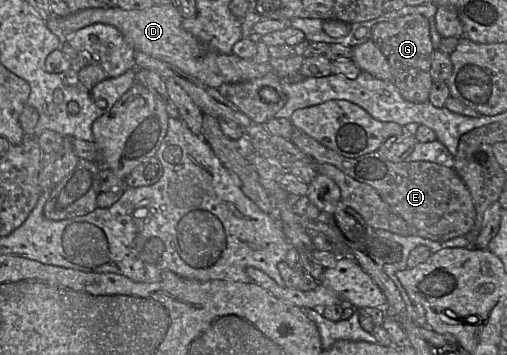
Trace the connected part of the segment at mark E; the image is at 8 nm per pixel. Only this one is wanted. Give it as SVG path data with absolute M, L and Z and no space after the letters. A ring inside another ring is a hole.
M296 129L290 141L315 161L331 164L353 179L373 187L389 207L406 221L411 234L445 242L465 236L474 226L476 211L471 194L454 167L430 161L393 163L377 152L349 158Z

